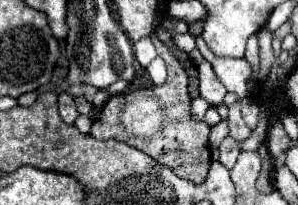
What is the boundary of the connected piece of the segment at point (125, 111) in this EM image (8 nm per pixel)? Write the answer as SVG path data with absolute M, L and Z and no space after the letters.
M151 35L153 45L157 53L167 63L167 81L163 85L153 85L145 89L135 89L127 93L119 93L107 99L103 105L101 117L93 123L91 135L95 139L119 139L129 143L131 147L147 153L157 163L169 167L175 175L201 183L207 177L209 165L211 165L211 149L209 149L209 125L207 123L195 123L191 119L189 107L191 97L187 91L189 77L179 59L171 53L171 49L157 39L157 35Z

